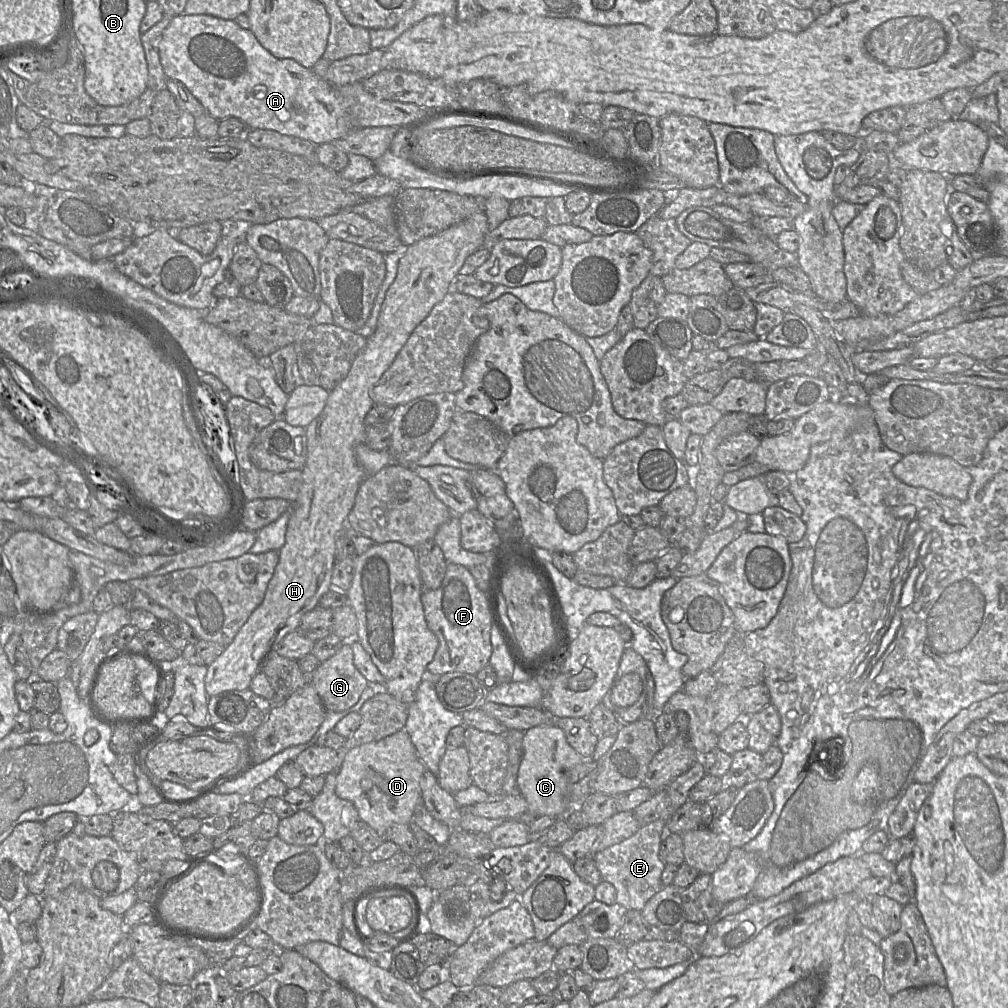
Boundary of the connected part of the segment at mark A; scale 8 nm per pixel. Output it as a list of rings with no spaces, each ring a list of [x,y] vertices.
[[[210,15],[174,16],[162,33],[158,53],[166,78],[184,84],[206,112],[218,121],[236,117],[247,129],[273,130],[316,145],[333,142],[354,130],[344,100],[335,86],[293,59],[276,58],[258,42],[250,29],[241,28],[234,20]]]

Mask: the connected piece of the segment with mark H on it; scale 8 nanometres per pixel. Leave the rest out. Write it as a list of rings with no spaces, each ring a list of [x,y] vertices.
[[[480,211],[439,233],[404,247],[398,262],[395,280],[385,294],[375,331],[367,338],[365,347],[354,359],[347,377],[329,392],[321,414],[305,428],[307,458],[301,470],[302,484],[297,499],[291,503],[291,515],[287,525],[285,544],[279,550],[279,561],[268,583],[262,603],[252,612],[232,643],[208,666],[205,689],[210,697],[226,691],[249,689],[252,678],[261,669],[265,658],[273,652],[284,636],[297,631],[302,616],[317,607],[320,598],[331,588],[336,536],[346,527],[347,517],[353,508],[359,486],[367,477],[357,461],[355,449],[357,445],[365,441],[364,419],[374,405],[371,391],[391,366],[413,330],[452,289],[466,258],[483,247],[487,232],[487,216],[485,212]]]

